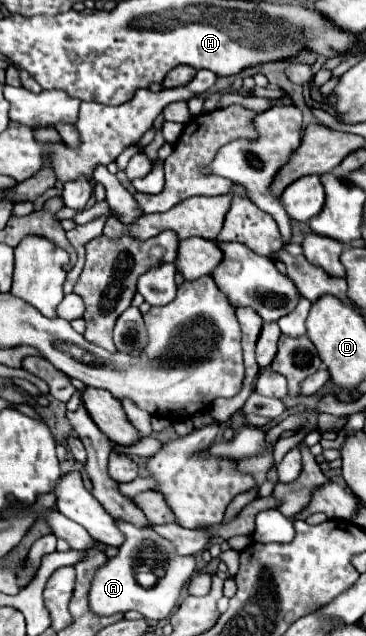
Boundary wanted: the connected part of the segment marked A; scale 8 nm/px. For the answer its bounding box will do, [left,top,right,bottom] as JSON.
[87,520,195,620]

